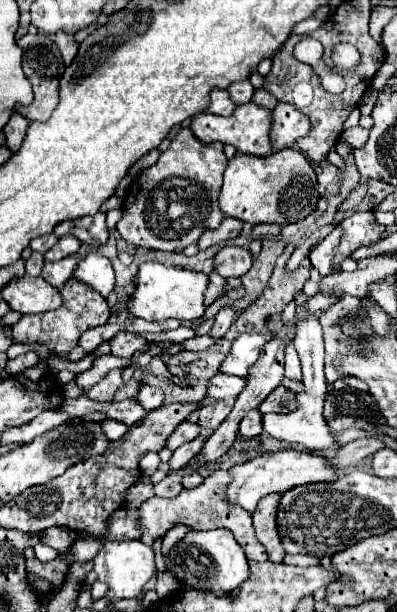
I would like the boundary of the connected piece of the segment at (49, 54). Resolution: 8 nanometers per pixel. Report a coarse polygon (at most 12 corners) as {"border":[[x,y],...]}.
{"border":[[25,34],[25,76],[35,102],[17,106],[29,122],[45,122],[59,102],[65,72],[51,36]]}

